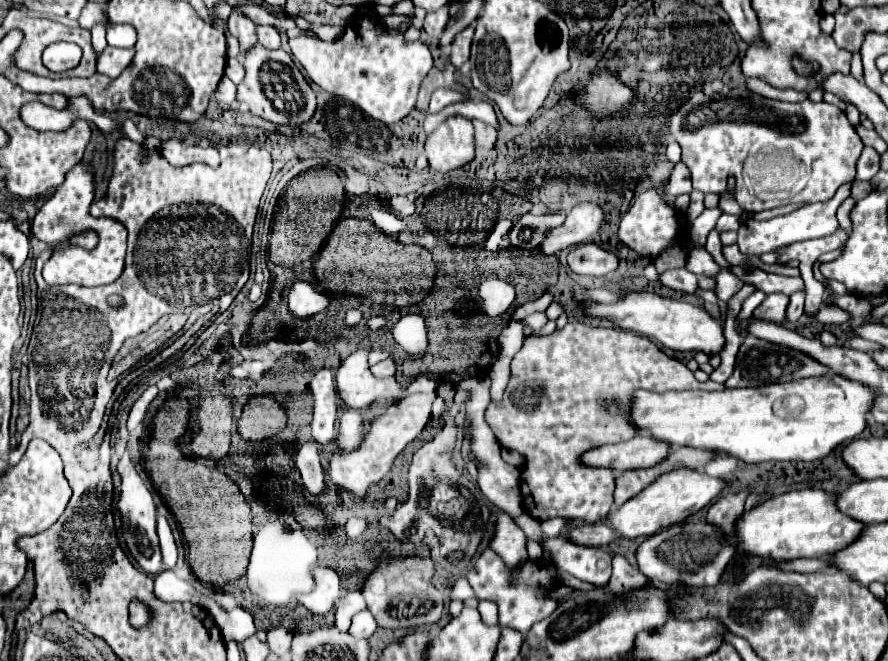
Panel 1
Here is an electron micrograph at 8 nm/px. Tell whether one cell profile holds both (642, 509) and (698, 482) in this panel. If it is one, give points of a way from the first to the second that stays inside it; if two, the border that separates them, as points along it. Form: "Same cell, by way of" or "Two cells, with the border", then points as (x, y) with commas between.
Same cell, by way of (670, 500)

